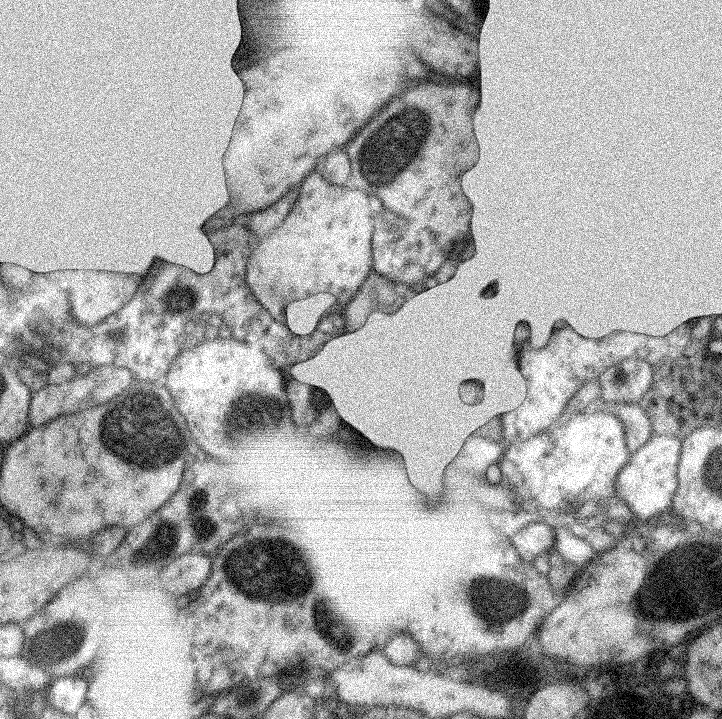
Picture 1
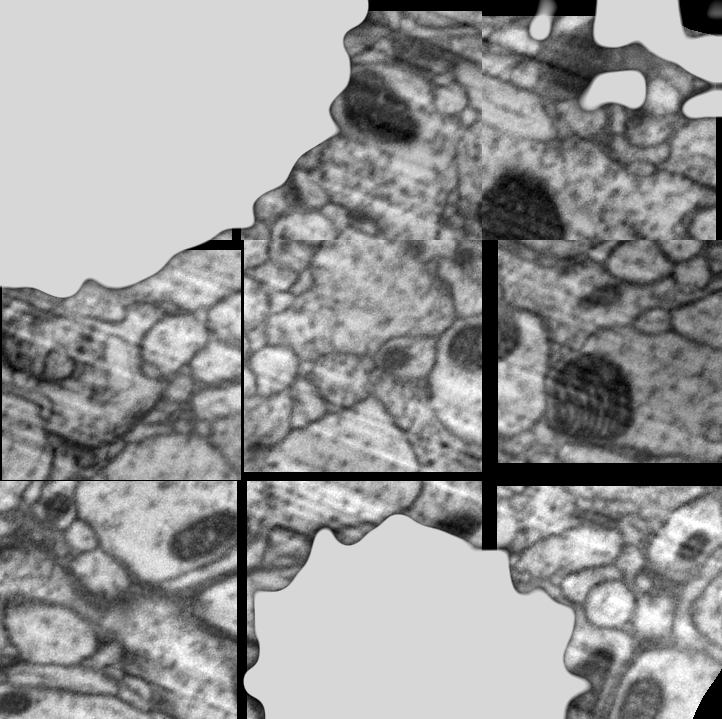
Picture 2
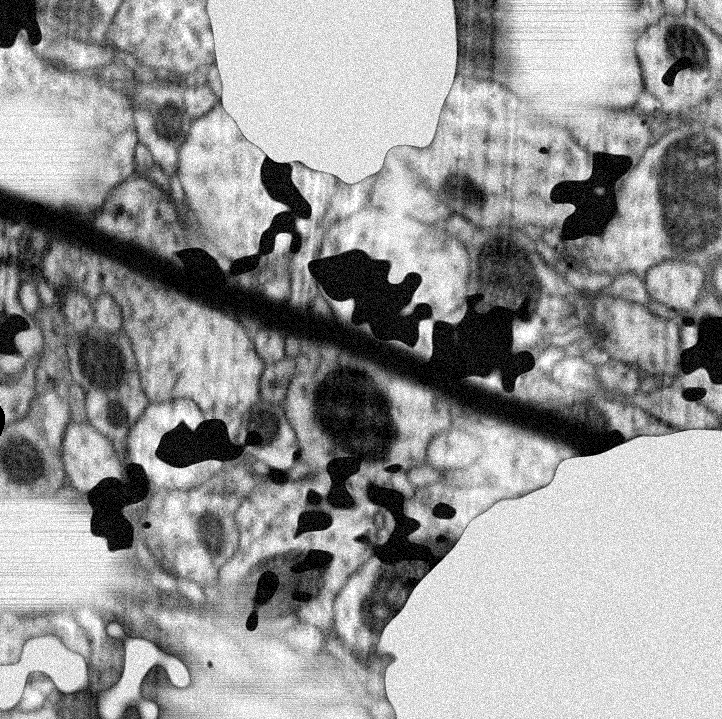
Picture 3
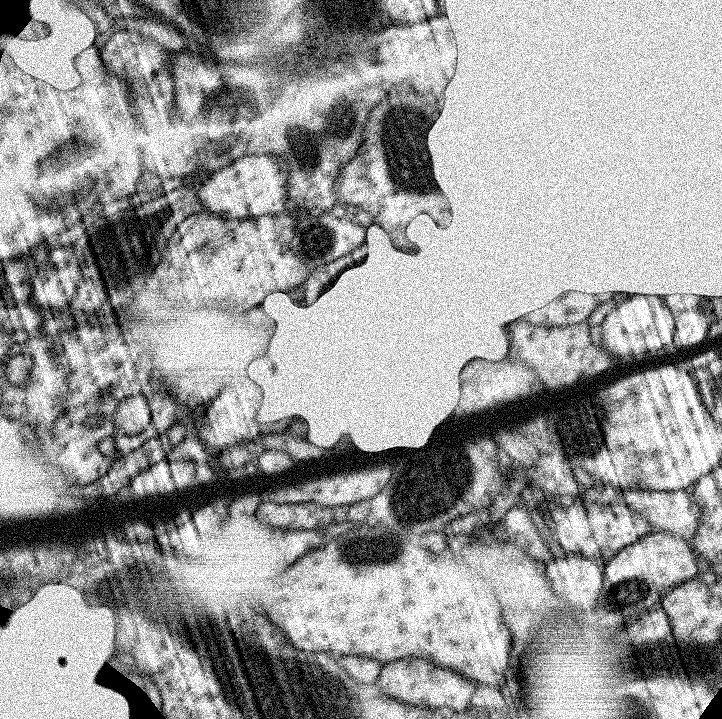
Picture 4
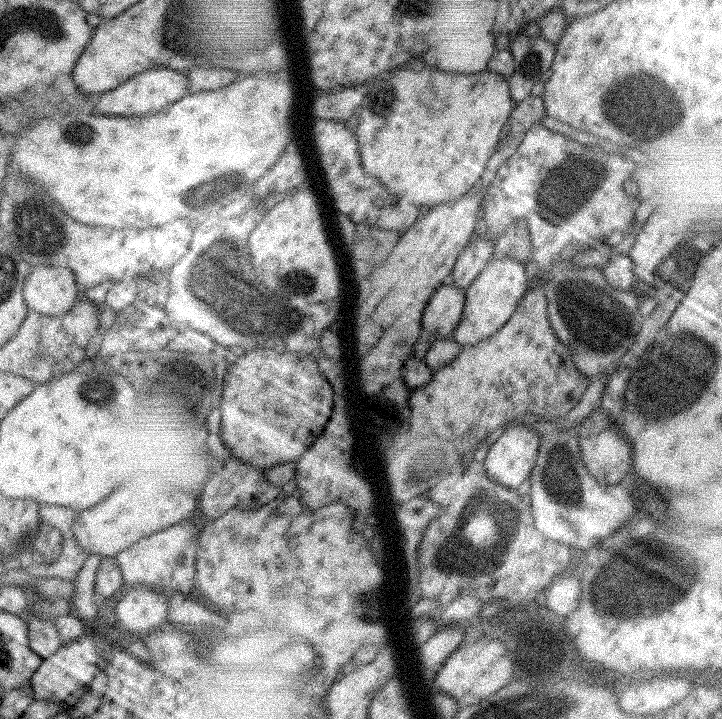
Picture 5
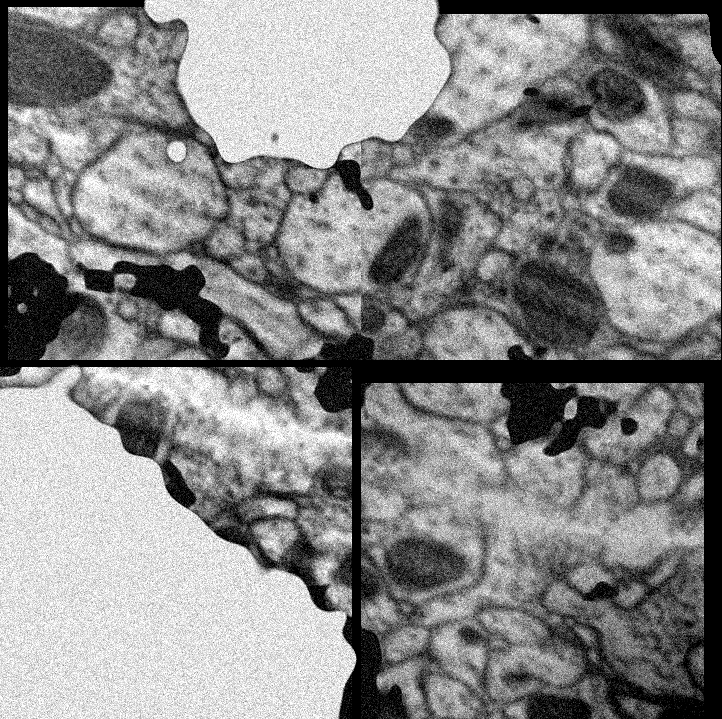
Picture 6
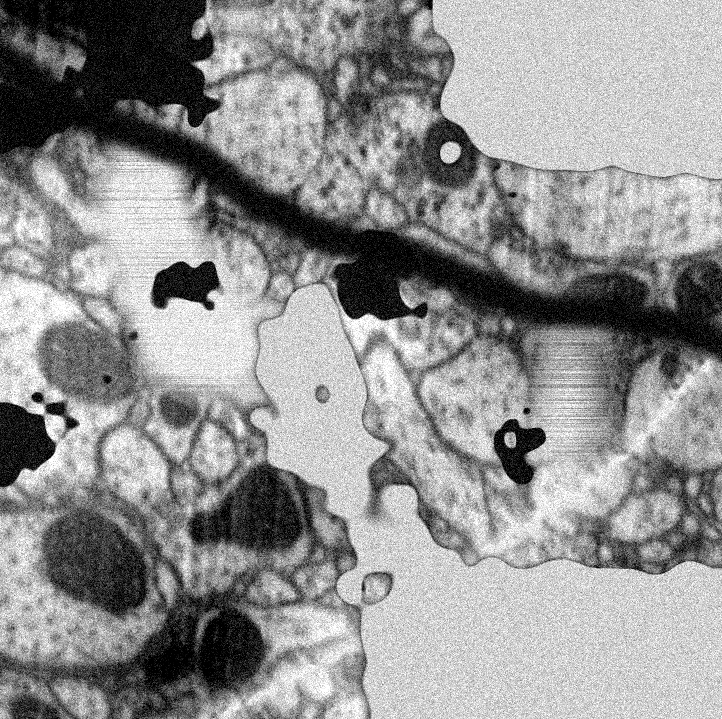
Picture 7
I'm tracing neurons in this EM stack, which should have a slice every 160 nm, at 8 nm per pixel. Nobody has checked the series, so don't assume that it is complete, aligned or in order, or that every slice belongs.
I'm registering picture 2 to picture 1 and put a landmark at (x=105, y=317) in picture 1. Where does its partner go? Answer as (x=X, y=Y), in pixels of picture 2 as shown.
(x=562, y=531)

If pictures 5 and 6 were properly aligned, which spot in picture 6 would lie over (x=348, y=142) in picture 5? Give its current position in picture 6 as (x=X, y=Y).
(x=229, y=179)

